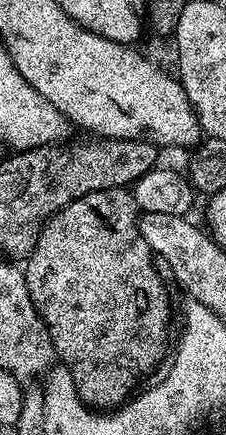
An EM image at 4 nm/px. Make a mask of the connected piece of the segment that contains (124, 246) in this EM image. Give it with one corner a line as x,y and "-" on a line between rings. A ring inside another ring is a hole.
122,188
101,190
99,193
79,197
49,218
49,222
39,233
35,249
28,255
23,267
27,285
31,285
29,291
33,291
31,295
35,295
34,305
42,321
45,322
45,327
48,329
53,342
56,358
62,366
68,368
69,376
73,378
73,384
77,390
77,396
81,398
81,402
93,409
115,409
125,403
134,392
133,385
136,379
140,375
147,374
148,371
155,370
160,365
165,350
167,350
167,355
171,347
171,335
169,339
169,299
165,296
165,287
161,284
156,269
153,268
153,263
155,264
154,256
145,249
137,251
137,247
139,248
139,209
136,203
133,202
132,196
-
141,299
145,299
145,303
153,303
153,307
157,307
157,319
145,319
145,315
137,315
137,303
141,303

